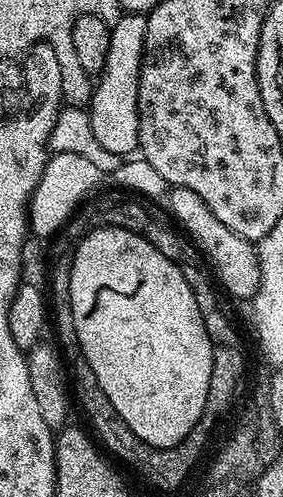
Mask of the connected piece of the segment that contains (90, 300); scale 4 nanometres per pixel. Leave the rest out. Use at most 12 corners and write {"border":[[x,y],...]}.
{"border":[[76,243],[79,354],[153,449],[200,422],[211,337],[181,264]]}

